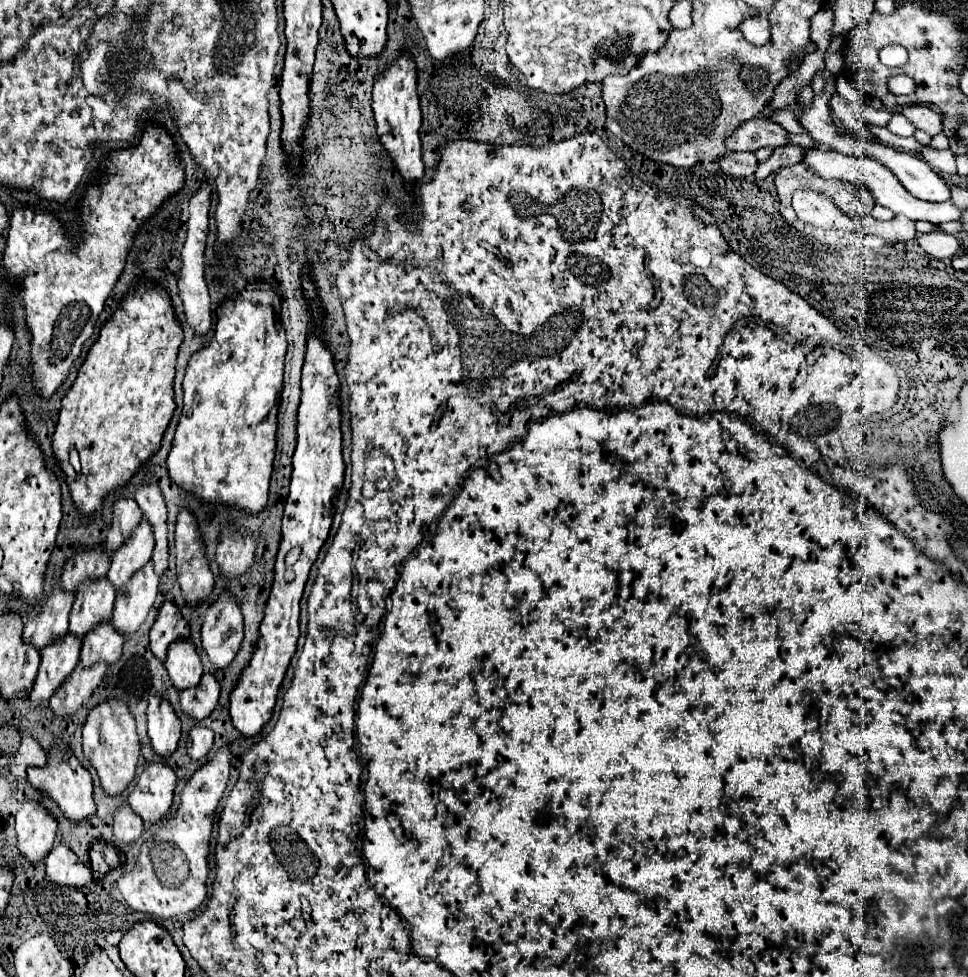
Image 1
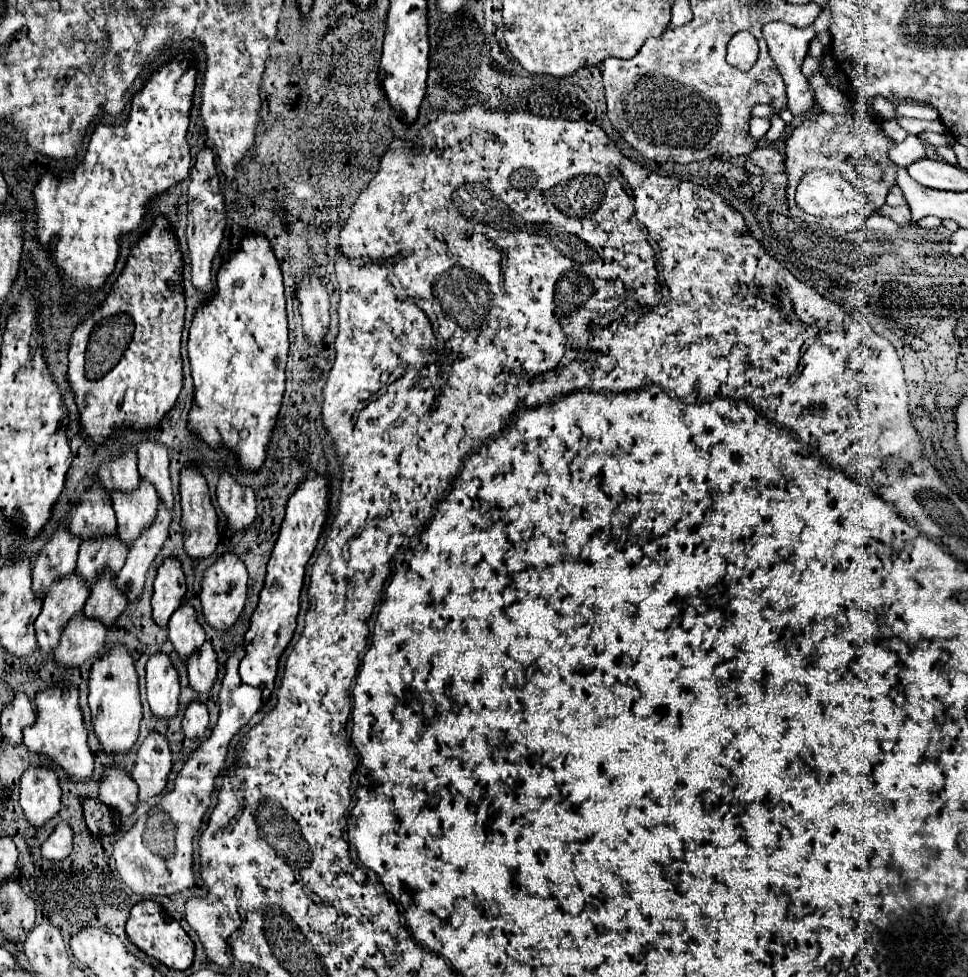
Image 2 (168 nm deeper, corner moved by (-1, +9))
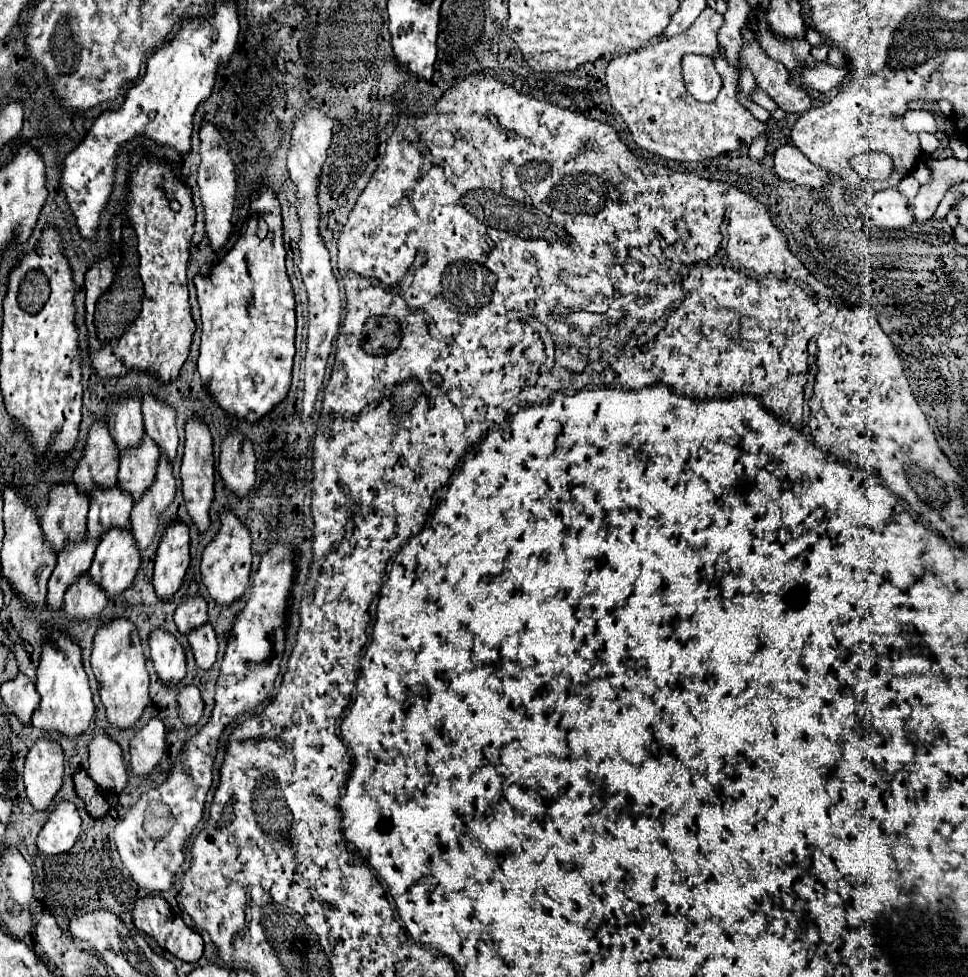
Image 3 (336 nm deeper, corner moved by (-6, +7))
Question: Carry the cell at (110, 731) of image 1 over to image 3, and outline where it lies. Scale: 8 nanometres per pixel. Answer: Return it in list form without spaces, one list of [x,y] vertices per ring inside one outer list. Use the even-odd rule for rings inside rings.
[[[115,619],[103,625],[95,635],[91,665],[99,683],[99,695],[107,711],[107,721],[117,729],[131,729],[149,701],[149,673],[145,669],[145,655],[135,625],[125,619]]]

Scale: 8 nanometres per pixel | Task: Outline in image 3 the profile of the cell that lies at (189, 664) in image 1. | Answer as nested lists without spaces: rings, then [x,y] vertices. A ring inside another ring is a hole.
[[[185,597],[183,603],[175,611],[175,623],[179,627],[179,633],[191,633],[191,629],[197,629],[207,623],[207,603],[201,597]]]

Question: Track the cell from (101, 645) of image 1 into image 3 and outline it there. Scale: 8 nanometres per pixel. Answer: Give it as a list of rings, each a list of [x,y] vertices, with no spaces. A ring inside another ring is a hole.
[[[111,529],[97,545],[89,577],[95,581],[95,585],[103,587],[107,599],[115,599],[119,593],[123,593],[123,589],[133,585],[139,563],[141,559],[133,533],[127,529]]]

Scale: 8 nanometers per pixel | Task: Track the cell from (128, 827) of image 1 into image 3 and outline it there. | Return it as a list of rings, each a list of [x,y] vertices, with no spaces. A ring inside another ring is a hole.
[[[97,731],[95,739],[89,743],[87,773],[105,793],[121,793],[129,783],[121,747],[111,741],[103,731]]]

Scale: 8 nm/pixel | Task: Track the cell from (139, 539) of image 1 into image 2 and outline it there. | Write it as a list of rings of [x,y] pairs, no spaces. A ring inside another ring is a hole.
[[[140,479],[134,491],[114,491],[110,497],[118,519],[118,535],[130,545],[152,523],[160,503],[158,493],[146,479]]]

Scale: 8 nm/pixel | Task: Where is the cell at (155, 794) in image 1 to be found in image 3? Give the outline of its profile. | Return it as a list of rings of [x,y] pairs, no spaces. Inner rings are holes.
[[[151,719],[131,739],[131,767],[139,777],[149,777],[161,763],[167,749],[167,731],[159,719]]]

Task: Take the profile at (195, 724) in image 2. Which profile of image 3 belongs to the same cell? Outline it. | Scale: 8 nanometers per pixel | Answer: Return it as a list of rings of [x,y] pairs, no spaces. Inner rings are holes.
[[[193,685],[183,687],[177,701],[179,701],[179,717],[181,717],[181,721],[185,725],[189,725],[189,727],[197,725],[199,719],[203,717],[203,711],[205,711],[205,703],[201,699],[199,689],[193,687]]]

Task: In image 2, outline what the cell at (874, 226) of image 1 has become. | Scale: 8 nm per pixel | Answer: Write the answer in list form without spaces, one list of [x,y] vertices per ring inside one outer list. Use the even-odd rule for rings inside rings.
[[[884,205],[884,207],[878,209],[878,211],[882,211],[882,215],[890,217],[890,219],[894,219],[900,227],[908,227],[908,225],[910,225],[910,209],[908,209],[906,205],[900,205],[900,207]]]

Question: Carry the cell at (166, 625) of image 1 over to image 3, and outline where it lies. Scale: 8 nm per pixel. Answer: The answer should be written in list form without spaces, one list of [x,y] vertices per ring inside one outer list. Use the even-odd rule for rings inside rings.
[[[173,523],[165,531],[155,557],[153,587],[161,601],[171,601],[171,597],[181,589],[187,567],[189,567],[189,529],[183,523]]]

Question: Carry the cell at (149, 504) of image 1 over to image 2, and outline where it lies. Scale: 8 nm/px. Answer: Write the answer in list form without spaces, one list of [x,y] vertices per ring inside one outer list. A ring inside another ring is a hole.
[[[144,439],[138,445],[138,471],[142,479],[148,479],[160,499],[166,503],[166,507],[172,509],[172,489],[170,489],[170,477],[168,477],[168,465],[170,465],[170,455],[166,445],[158,441]]]

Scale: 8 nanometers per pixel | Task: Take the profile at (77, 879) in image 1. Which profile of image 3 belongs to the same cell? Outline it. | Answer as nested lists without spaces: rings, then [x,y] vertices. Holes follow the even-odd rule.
[[[61,803],[57,809],[49,815],[49,821],[41,829],[37,837],[37,847],[43,855],[61,855],[67,853],[81,829],[81,817],[73,803]]]

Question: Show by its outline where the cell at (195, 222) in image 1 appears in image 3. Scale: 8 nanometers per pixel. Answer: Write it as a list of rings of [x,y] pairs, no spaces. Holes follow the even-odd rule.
[[[203,123],[199,135],[201,135],[201,165],[197,175],[197,187],[205,211],[205,235],[209,239],[209,247],[213,249],[213,253],[217,253],[227,243],[227,237],[231,233],[231,215],[235,207],[235,169],[227,151],[227,143],[211,123]]]

